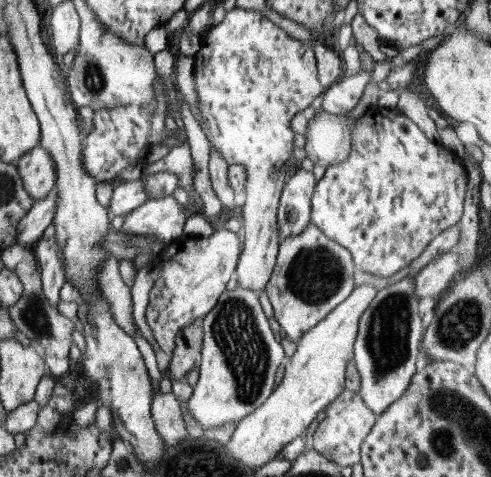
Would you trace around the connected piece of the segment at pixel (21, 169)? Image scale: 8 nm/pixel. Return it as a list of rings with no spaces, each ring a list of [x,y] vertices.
[[[40,144],[21,156],[17,164],[17,174],[28,196],[38,201],[46,198],[48,193],[53,191],[56,181],[55,172],[57,172],[54,160]]]

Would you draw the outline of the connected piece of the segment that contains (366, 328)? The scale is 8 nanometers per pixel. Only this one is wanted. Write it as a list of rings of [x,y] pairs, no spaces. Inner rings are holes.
[[[407,276],[377,291],[372,303],[359,319],[358,335],[354,341],[353,362],[360,374],[360,396],[377,416],[398,400],[416,373],[416,359],[423,341],[422,320],[418,311],[416,276]]]

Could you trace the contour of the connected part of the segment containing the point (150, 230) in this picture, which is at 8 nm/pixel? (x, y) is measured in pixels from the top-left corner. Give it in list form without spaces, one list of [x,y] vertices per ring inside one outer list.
[[[172,196],[148,199],[124,216],[122,230],[130,235],[156,235],[164,243],[183,238],[182,229],[188,217]]]

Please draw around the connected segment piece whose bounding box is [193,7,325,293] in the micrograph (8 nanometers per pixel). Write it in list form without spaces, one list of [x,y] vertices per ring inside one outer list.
[[[234,7],[226,13],[220,24],[212,25],[201,40],[202,48],[193,56],[197,110],[202,118],[199,124],[211,148],[222,154],[226,164],[239,164],[245,169],[246,201],[242,206],[244,247],[235,270],[238,275],[238,286],[257,293],[263,290],[266,292],[266,283],[272,275],[279,251],[277,208],[282,189],[288,182],[285,164],[292,158],[295,147],[295,132],[291,127],[291,119],[298,112],[311,107],[314,99],[322,96],[325,89],[317,78],[317,63],[313,49],[307,43],[288,36],[282,28],[256,10]]]

